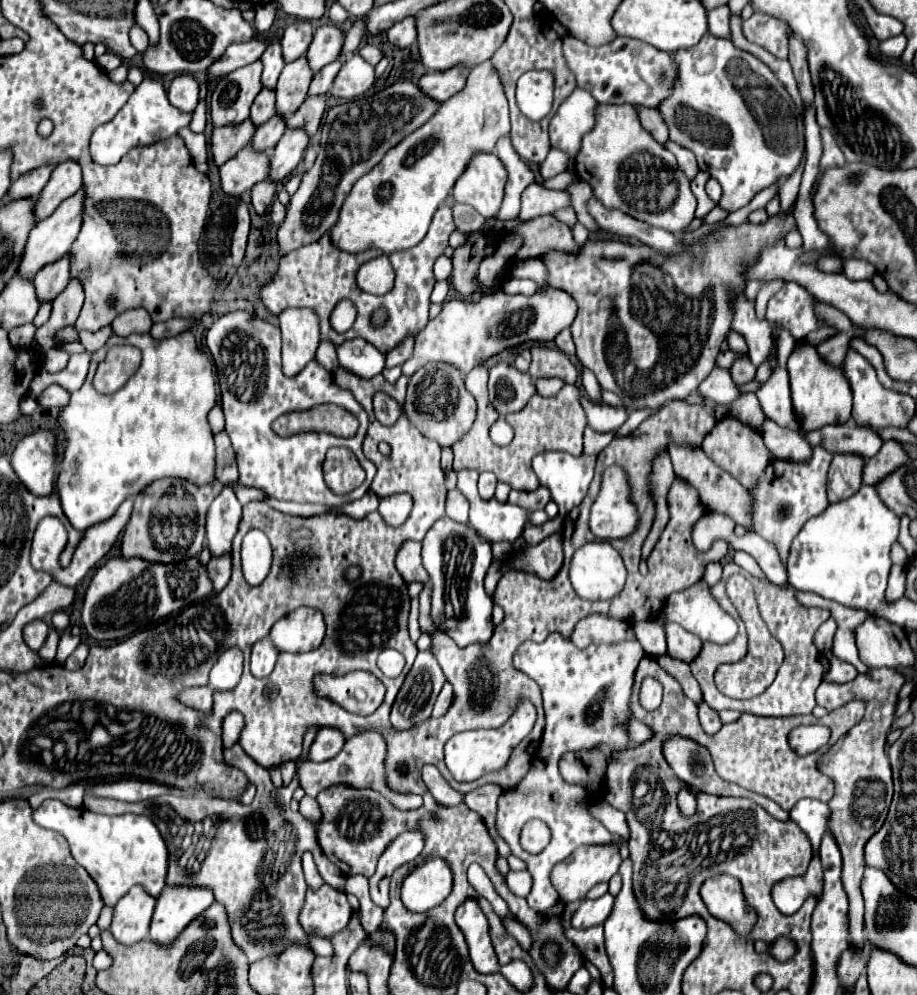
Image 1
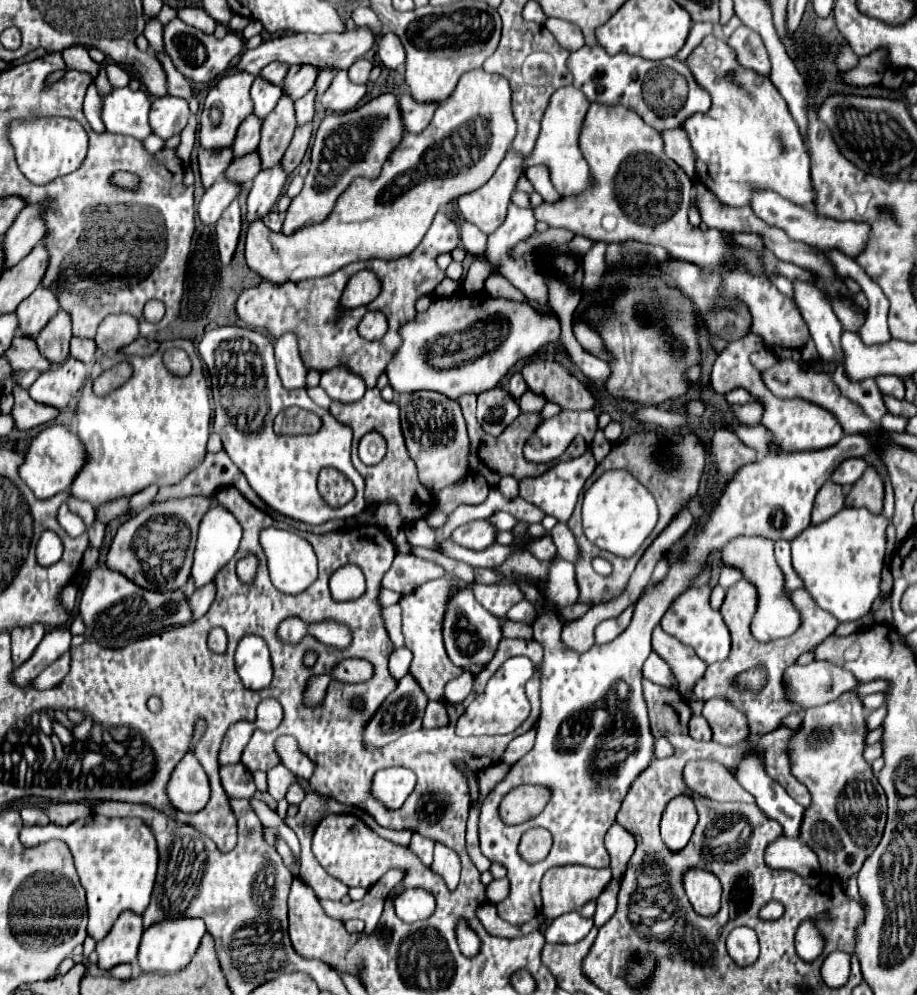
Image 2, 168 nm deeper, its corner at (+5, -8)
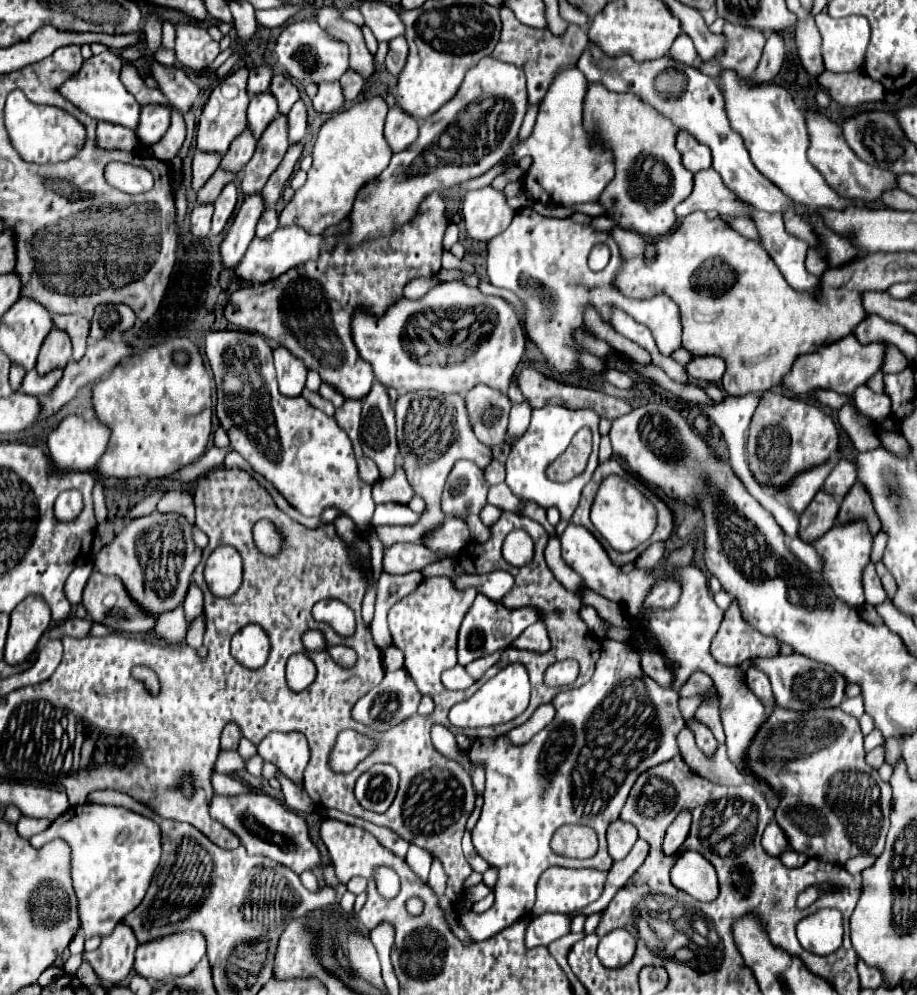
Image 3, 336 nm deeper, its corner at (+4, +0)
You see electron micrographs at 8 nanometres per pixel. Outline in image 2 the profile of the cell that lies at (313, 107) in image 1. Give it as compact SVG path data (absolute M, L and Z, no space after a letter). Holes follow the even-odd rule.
M303 125L301 129L295 129L293 141L291 141L291 145L283 157L283 163L281 163L285 173L293 173L297 169L297 165L301 163L305 151L307 151L309 139L311 139L311 125Z

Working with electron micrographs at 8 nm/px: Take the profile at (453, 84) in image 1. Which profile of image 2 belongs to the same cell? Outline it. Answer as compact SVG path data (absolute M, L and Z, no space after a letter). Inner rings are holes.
M401 95L399 111L403 119L403 131L413 135L421 133L429 125L435 109L437 105L417 105L417 101L413 101L409 95Z

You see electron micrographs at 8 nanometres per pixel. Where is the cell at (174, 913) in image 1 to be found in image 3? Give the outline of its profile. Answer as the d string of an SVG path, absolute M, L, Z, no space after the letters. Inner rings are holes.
M172 933L170 937L156 937L154 941L146 941L146 945L138 945L134 971L146 979L166 979L190 973L198 961L206 953L206 937L202 933Z

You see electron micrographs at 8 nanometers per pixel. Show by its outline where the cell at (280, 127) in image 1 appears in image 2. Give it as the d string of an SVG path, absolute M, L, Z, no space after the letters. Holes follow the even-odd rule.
M251 153L241 159L233 159L233 163L225 171L225 179L237 185L249 185L259 171L261 171L261 165L257 165L257 153Z

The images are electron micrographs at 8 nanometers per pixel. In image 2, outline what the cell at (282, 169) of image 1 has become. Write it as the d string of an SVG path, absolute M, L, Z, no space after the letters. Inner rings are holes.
M277 165L277 169L261 171L251 185L247 197L247 223L263 219L271 207L277 203L279 195L283 193L287 181L287 173Z

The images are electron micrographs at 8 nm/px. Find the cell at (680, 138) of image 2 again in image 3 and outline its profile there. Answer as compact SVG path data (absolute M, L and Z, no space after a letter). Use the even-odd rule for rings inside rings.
M680 131L676 137L676 149L682 155L682 163L686 165L688 171L698 173L702 169L710 169L712 165L712 155L706 145L702 145L696 137L692 137L686 131Z

